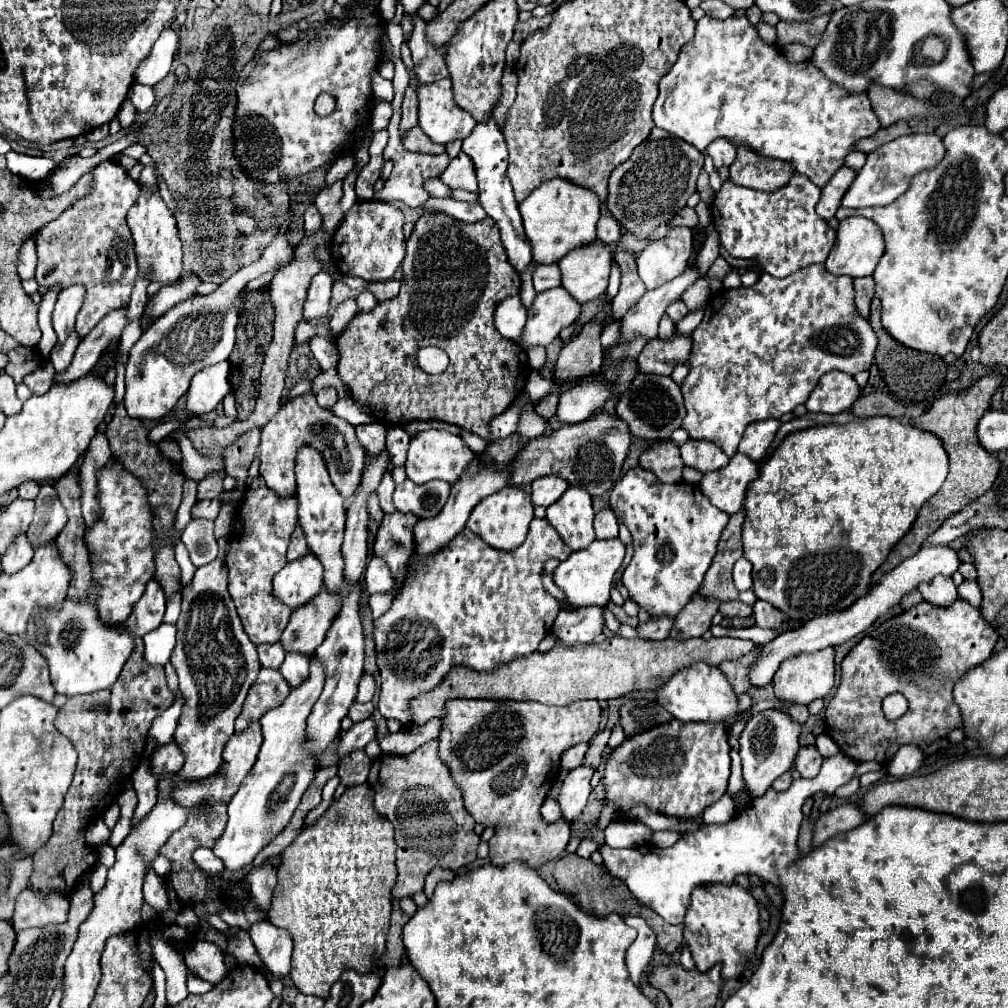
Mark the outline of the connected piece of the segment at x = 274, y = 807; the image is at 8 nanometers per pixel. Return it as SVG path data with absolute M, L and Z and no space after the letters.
M313 656L311 658L311 670L309 678L299 684L297 688L291 688L291 694L287 700L277 706L275 710L269 710L259 722L263 726L263 744L259 758L247 778L241 782L241 788L231 798L227 812L229 822L225 828L225 834L217 840L213 852L225 862L227 870L241 870L243 866L249 866L253 858L277 836L281 830L289 824L295 808L301 802L303 792L309 788L309 784L315 778L315 758L313 754L303 748L307 742L307 716L311 714L315 702L321 696L323 684L325 684L327 672L323 664Z

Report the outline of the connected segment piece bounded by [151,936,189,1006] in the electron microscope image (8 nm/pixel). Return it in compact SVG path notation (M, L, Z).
M159 936L151 938L151 946L153 946L153 956L157 960L157 964L163 968L165 976L167 976L167 1002L179 1004L181 1000L185 1000L189 996L187 990L187 967L184 962L183 955L178 953L176 949L171 948L169 944L163 944L163 940L159 940Z

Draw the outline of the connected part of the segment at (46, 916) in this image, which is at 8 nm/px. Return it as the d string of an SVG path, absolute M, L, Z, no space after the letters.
M25 888L17 896L13 926L17 932L21 932L25 928L63 924L63 920L67 920L67 908L69 908L69 900L59 894L51 894L49 898L43 900L37 892Z

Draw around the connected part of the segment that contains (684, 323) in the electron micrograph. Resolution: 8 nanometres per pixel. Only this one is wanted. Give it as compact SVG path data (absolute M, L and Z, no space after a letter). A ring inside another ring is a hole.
M703 308L689 312L689 314L687 314L679 324L677 324L677 330L679 330L681 334L691 334L691 332L699 326L701 318L703 318Z

